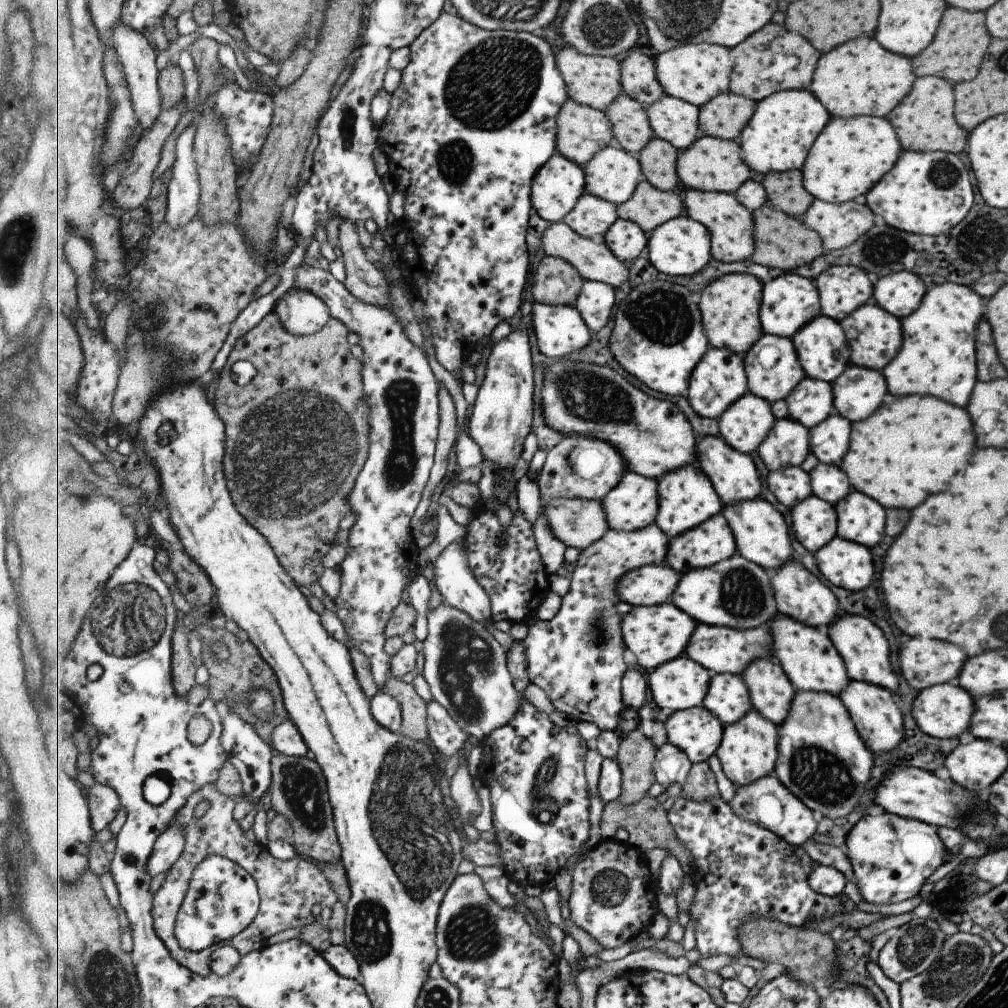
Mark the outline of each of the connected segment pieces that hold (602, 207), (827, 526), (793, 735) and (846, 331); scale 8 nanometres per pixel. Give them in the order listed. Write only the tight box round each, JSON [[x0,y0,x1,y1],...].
[[564,192,619,239],[791,495,837,553],[775,691,875,818],[839,301,902,371]]

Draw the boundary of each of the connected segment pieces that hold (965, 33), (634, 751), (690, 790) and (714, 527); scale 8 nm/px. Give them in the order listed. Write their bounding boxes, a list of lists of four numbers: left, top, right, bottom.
[[909,7,990,84],[618,728,658,805],[682,761,719,803],[667,512,738,574]]

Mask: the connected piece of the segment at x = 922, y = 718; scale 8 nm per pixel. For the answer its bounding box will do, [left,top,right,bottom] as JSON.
[910,682,974,739]

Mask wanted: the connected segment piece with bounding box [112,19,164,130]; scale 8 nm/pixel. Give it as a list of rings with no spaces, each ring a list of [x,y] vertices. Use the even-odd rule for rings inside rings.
[[[121,19],[112,30],[112,44],[118,52],[120,63],[124,68],[130,96],[133,101],[134,111],[140,121],[143,130],[151,128],[157,120],[158,114],[164,110],[159,88],[160,71],[157,66],[158,50],[152,44],[150,38],[135,30]]]

